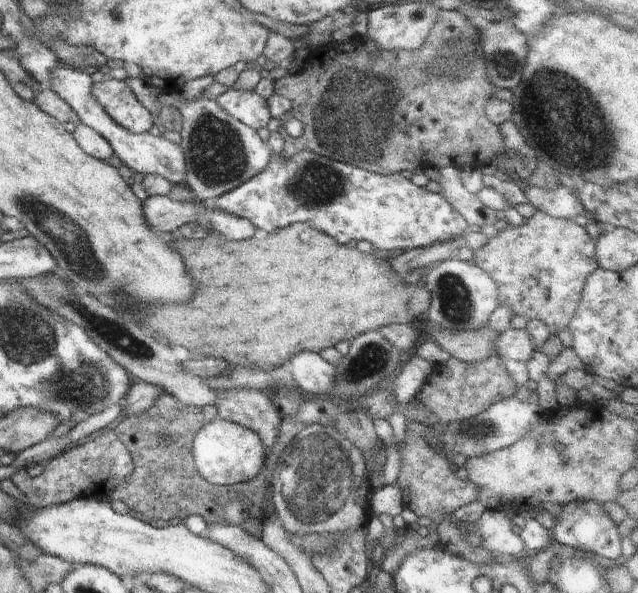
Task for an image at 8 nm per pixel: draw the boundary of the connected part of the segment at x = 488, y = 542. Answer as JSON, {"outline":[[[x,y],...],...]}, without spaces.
{"outline":[[[486,510],[474,527],[483,538],[480,550],[494,554],[496,559],[512,555],[522,558],[526,554],[523,541],[513,533],[511,520],[500,510]]]}

